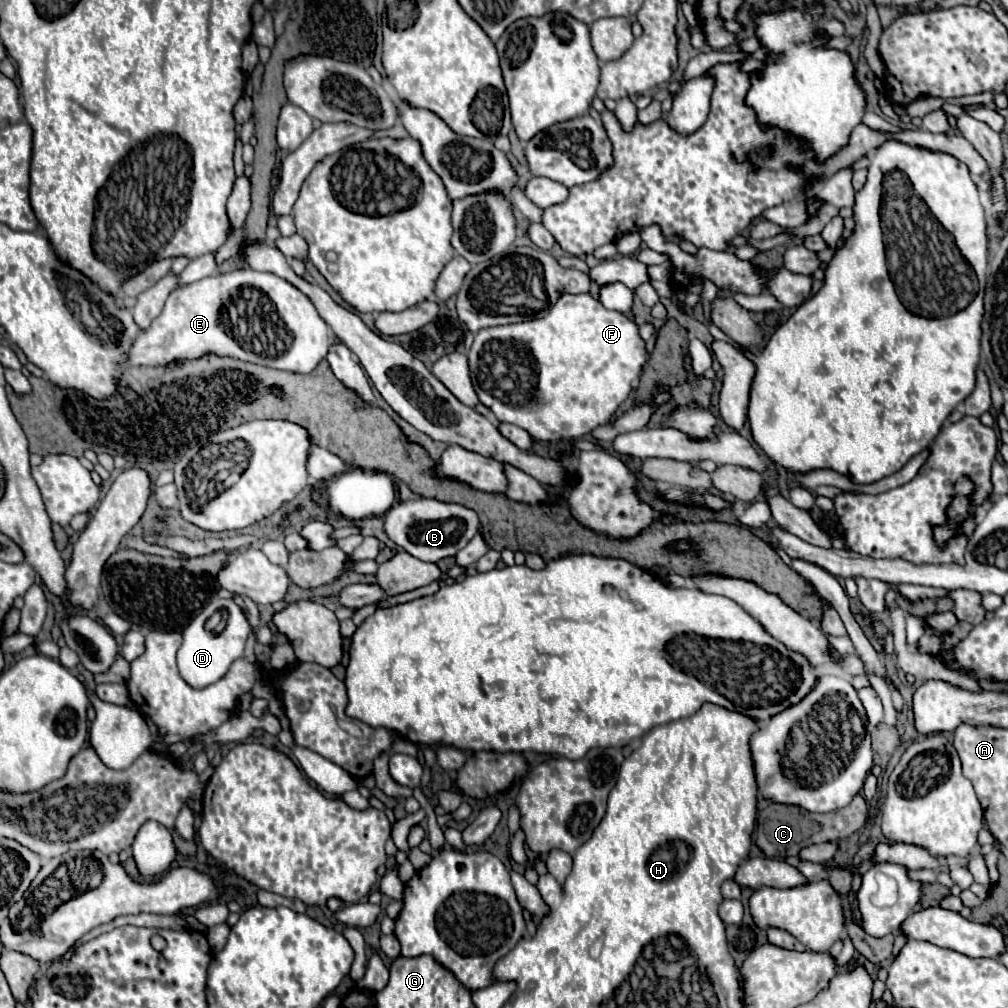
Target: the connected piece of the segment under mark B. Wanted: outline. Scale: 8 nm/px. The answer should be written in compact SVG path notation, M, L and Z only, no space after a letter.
M420 498L396 502L384 514L384 528L390 540L394 540L394 544L404 548L408 554L424 562L438 562L446 556L456 556L456 552L472 540L472 536L478 532L478 516L472 508L462 504L446 504L440 500Z

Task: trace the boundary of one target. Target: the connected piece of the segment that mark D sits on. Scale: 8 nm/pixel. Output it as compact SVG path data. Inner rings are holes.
M216 598L184 630L184 642L182 642L182 648L178 650L178 668L180 668L182 678L194 688L204 688L208 684L214 684L228 672L230 664L244 654L248 634L250 634L250 624L248 624L246 612L234 600L218 600ZM218 610L226 610L228 620L226 620L226 628L220 634L214 634L214 632L206 630L204 624Z

